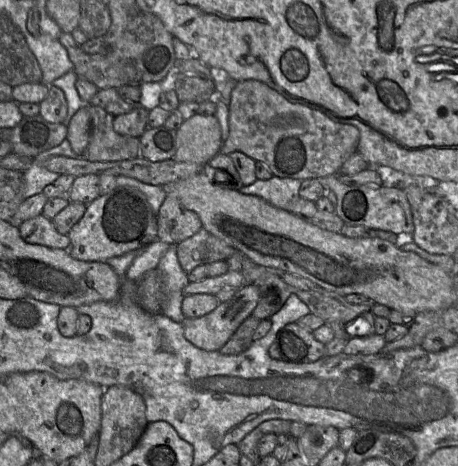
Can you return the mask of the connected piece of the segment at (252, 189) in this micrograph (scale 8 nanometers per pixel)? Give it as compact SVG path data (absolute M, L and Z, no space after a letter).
M273 176L268 180L257 179L251 185L242 186L239 192L258 196L271 205L292 213L292 202L300 198L301 182L300 179Z

